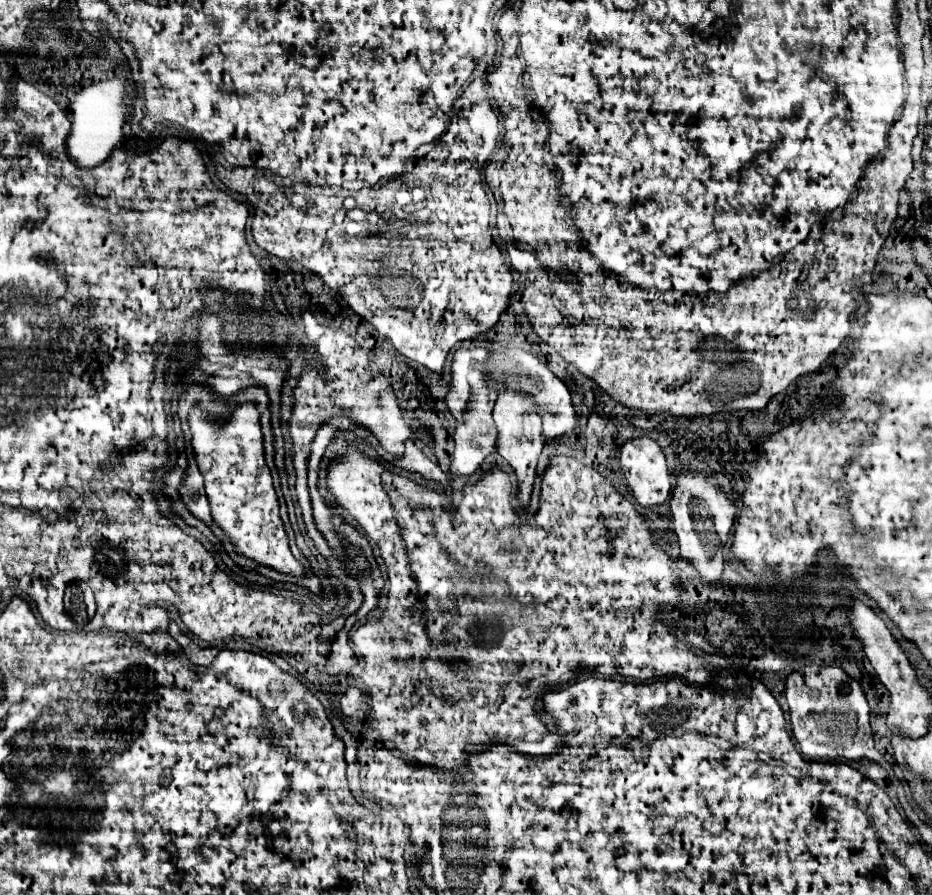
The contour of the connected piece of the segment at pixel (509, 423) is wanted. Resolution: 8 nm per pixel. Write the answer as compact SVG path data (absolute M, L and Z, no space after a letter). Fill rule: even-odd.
M499 394L495 410L493 410L493 420L495 420L495 428L497 428L497 438L499 438L497 452L515 470L517 486L519 486L517 502L521 504L521 508L527 508L529 500L531 500L537 458L543 450L541 416L537 414L537 404L527 394Z

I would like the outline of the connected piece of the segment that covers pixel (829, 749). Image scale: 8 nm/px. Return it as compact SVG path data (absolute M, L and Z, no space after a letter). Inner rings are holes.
M843 669L838 671L813 670L807 672L805 680L803 676L792 676L786 678L785 696L791 708L791 724L793 724L793 734L797 742L801 744L801 752L809 760L873 760L877 764L883 764L881 754L875 750L873 744L873 732L869 726L869 704L865 698L865 692L859 681L845 676Z

